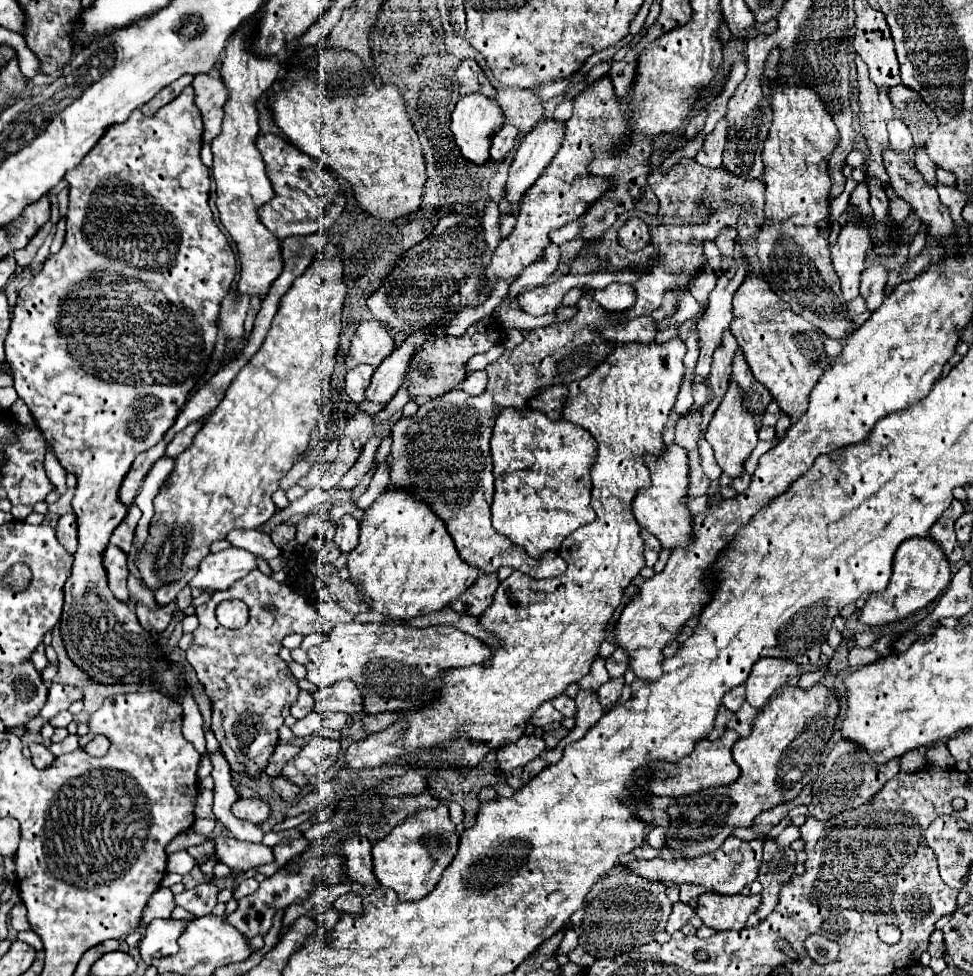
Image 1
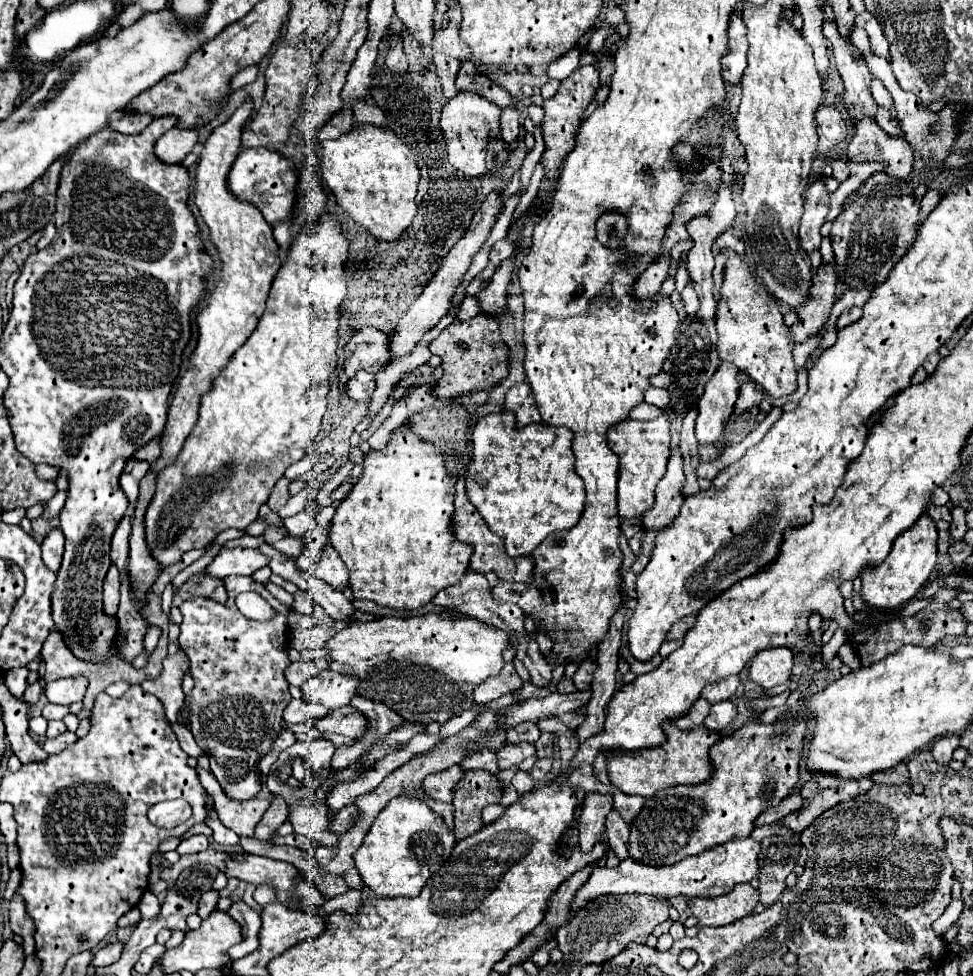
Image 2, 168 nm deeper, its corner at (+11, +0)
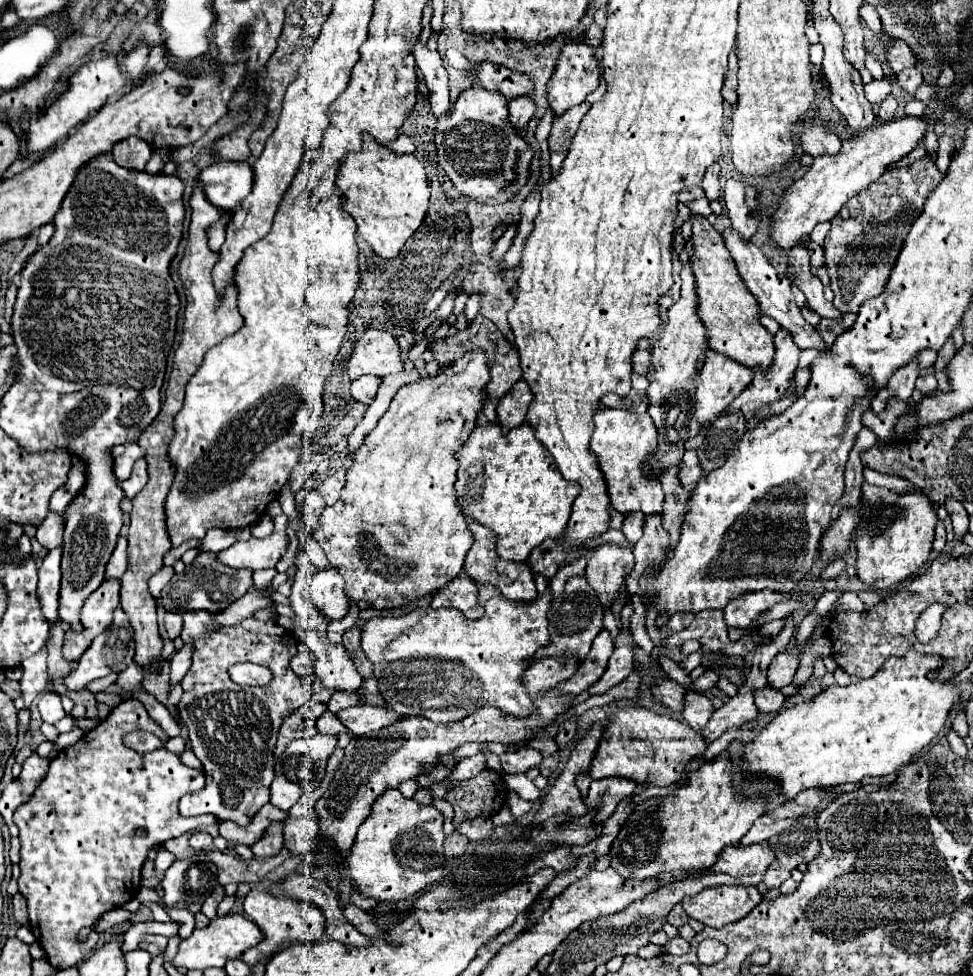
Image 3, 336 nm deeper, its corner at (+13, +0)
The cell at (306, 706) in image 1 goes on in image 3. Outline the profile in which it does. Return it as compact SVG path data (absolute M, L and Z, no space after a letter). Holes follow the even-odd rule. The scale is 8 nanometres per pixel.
M325 712L321 718L319 718L319 732L325 732L325 734L351 734L337 716L333 716L331 712Z

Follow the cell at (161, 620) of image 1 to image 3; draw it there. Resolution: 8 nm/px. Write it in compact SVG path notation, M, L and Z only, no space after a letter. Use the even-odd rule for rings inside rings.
M117 608L113 624L107 628L107 632L99 634L93 640L93 644L89 646L89 652L85 652L81 656L77 668L65 678L65 686L71 688L71 690L75 690L75 688L87 686L89 682L93 682L97 678L105 678L111 672L121 672L121 670L125 670L133 662L133 652L135 652L135 646L133 646L133 628L129 624L127 614L121 608Z

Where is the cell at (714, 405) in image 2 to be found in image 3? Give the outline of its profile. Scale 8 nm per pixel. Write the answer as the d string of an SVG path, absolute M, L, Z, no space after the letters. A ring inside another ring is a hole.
M707 350L705 352L705 360L703 360L703 366L699 370L699 376L695 378L695 384L697 384L697 390L695 390L695 418L699 420L699 424L707 424L707 422L713 422L725 408L727 404L737 398L745 386L749 386L749 382L753 380L753 370L749 370L747 366L741 366L737 360L725 356L725 354L719 354L715 350Z

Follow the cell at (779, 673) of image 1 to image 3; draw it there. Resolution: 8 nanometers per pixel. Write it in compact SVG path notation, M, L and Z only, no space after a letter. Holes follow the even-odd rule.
M789 652L777 654L769 666L769 672L767 672L769 686L771 688L783 688L783 686L791 684L797 668L799 668L799 656L797 654L789 654Z

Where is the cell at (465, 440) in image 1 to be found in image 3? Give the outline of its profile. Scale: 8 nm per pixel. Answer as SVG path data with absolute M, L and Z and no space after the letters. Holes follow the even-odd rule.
M471 522L469 524L471 532L473 532L473 548L469 550L467 558L465 558L465 574L469 578L473 578L473 582L477 584L491 584L495 586L503 598L507 600L513 600L513 602L533 602L537 598L537 588L535 588L535 580L533 580L533 574L529 570L527 564L521 564L521 562L505 562L501 558L497 558L497 552L495 552L495 534L493 530L477 524L477 522Z

